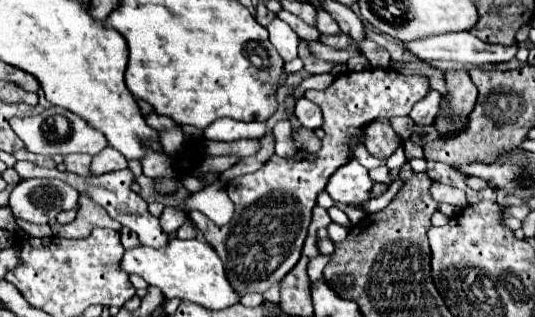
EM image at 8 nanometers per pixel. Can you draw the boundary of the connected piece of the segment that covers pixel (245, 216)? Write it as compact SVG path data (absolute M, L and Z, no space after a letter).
M368 68L366 71L348 71L340 77L334 79L334 83L324 89L324 91L310 89L305 92L305 97L318 104L324 113L324 133L326 137L322 139L322 149L318 153L300 153L294 159L282 159L282 157L272 157L268 163L264 163L262 169L250 173L250 175L242 175L236 177L234 181L230 181L228 185L228 197L234 203L234 217L230 219L230 223L218 227L214 225L206 215L202 215L200 211L190 211L190 219L196 225L198 231L202 231L204 239L214 247L214 251L218 253L218 257L222 259L224 267L226 267L226 275L232 283L232 287L238 291L238 295L246 295L246 293L264 293L270 285L282 281L282 277L298 263L306 235L308 235L308 225L312 221L312 209L316 205L318 193L324 191L330 175L334 175L334 171L338 171L338 167L342 167L342 163L348 163L350 159L354 159L354 149L352 149L352 141L354 143L364 143L362 135L364 135L364 127L380 117L396 117L396 115L408 115L410 109L414 107L414 103L418 103L422 97L426 97L428 93L428 81L422 77L406 77L400 75L398 71L391 68Z

